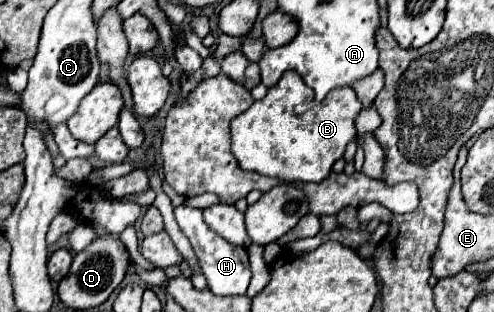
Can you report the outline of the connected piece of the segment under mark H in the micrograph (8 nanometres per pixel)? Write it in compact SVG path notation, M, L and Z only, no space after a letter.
M182 204L174 210L174 214L176 214L176 222L178 222L180 230L186 234L186 238L190 240L190 244L198 256L202 274L206 276L210 290L218 296L246 294L246 288L250 284L250 262L248 262L246 248L230 244L222 236L218 236L214 230L210 230L210 226L206 226L206 222L202 218L202 208L192 208L192 206Z

